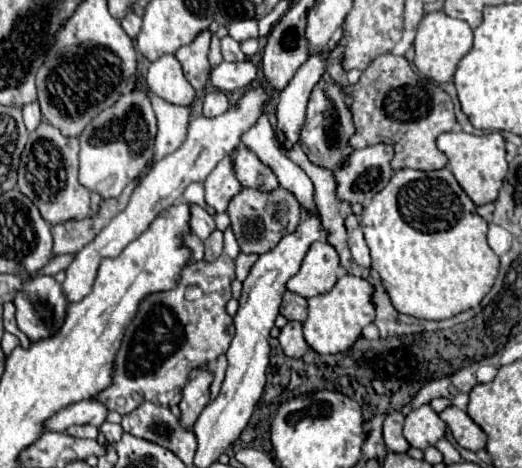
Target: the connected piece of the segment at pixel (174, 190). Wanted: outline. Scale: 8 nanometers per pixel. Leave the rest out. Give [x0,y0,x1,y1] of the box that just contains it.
[63,86,271,302]

